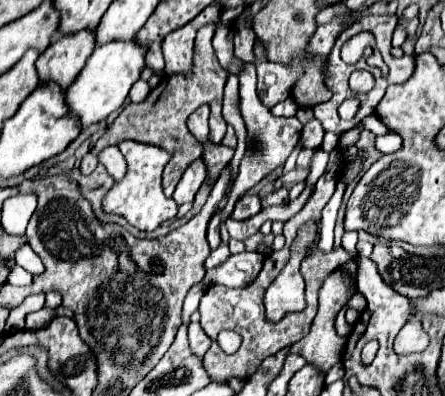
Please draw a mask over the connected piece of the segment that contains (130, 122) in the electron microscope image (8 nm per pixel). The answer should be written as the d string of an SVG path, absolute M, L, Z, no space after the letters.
M208 22L204 24L198 34L196 34L196 48L194 48L194 60L192 60L192 70L186 74L172 74L172 76L164 76L160 80L160 84L156 88L150 90L150 94L138 102L138 104L128 104L118 118L108 126L108 130L100 136L100 140L94 144L94 152L88 152L82 158L80 164L80 172L82 174L90 174L98 160L96 156L100 154L100 150L112 144L120 144L122 140L134 140L134 142L148 142L154 146L160 146L168 152L172 152L172 160L170 164L164 168L164 178L162 178L162 188L164 194L168 198L172 198L172 192L180 180L180 176L186 170L186 164L198 160L204 152L204 146L198 138L194 138L186 126L188 116L200 108L202 104L210 106L208 140L212 144L218 144L224 134L226 134L226 122L222 118L222 92L224 92L224 84L226 84L226 76L228 72L218 64L218 58L212 50L212 36L214 36L216 24Z

